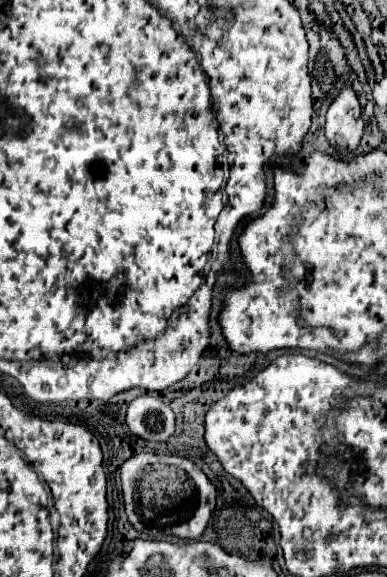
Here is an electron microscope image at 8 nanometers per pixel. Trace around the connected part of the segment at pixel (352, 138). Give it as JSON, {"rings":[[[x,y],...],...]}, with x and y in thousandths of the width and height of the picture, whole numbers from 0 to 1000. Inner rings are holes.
{"rings":[[[886,149],[886,156],[866,166],[845,191],[840,232],[855,250],[912,263],[938,236],[938,208],[933,184],[922,163],[907,149]]]}

